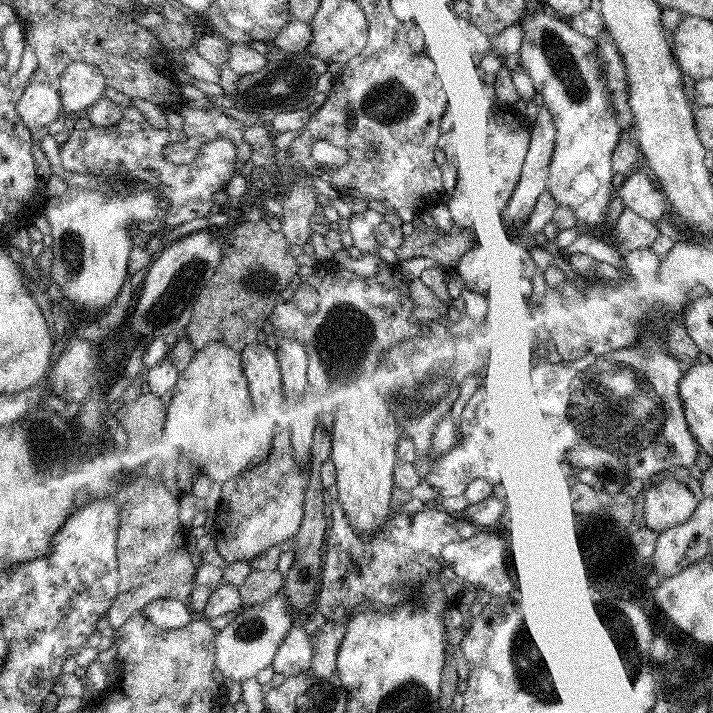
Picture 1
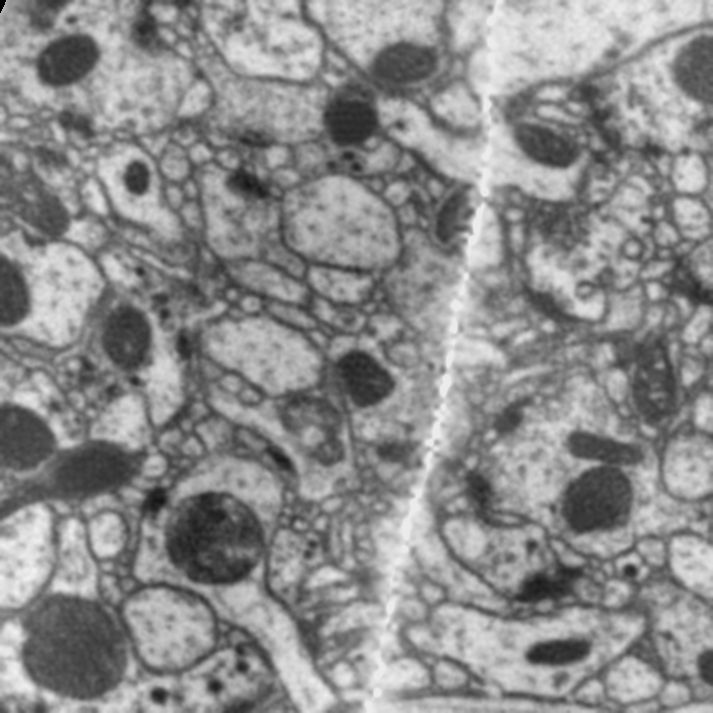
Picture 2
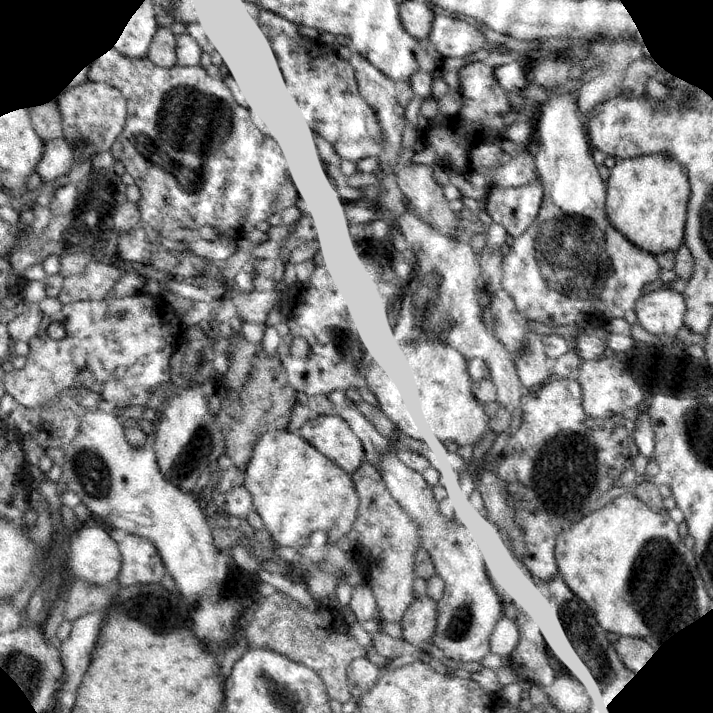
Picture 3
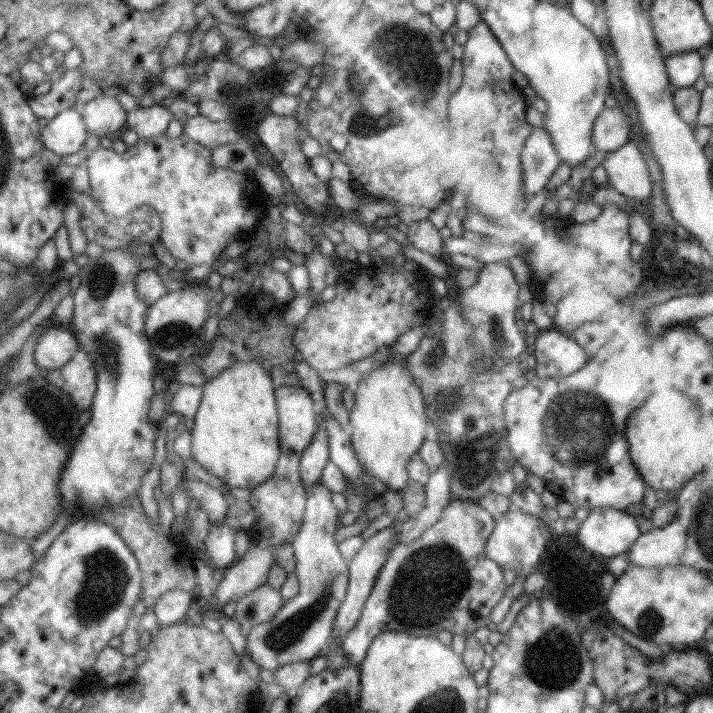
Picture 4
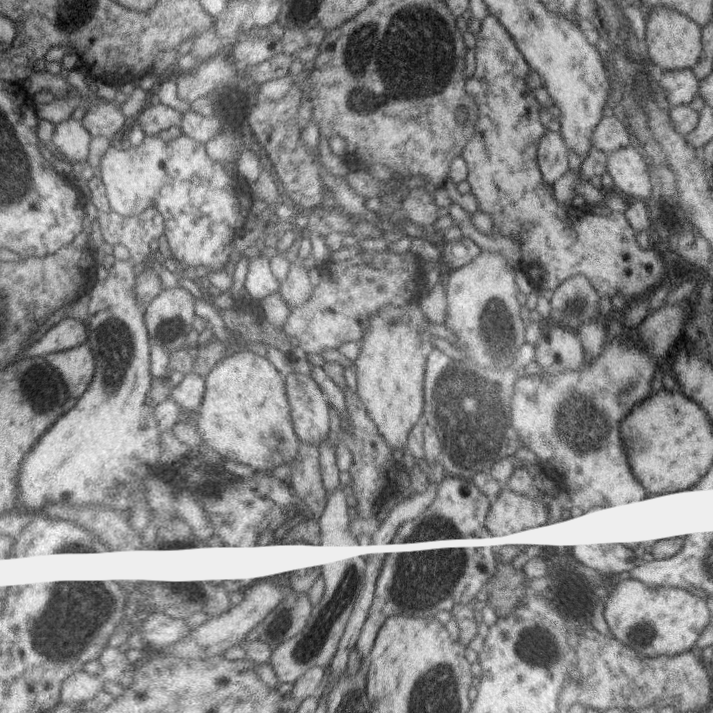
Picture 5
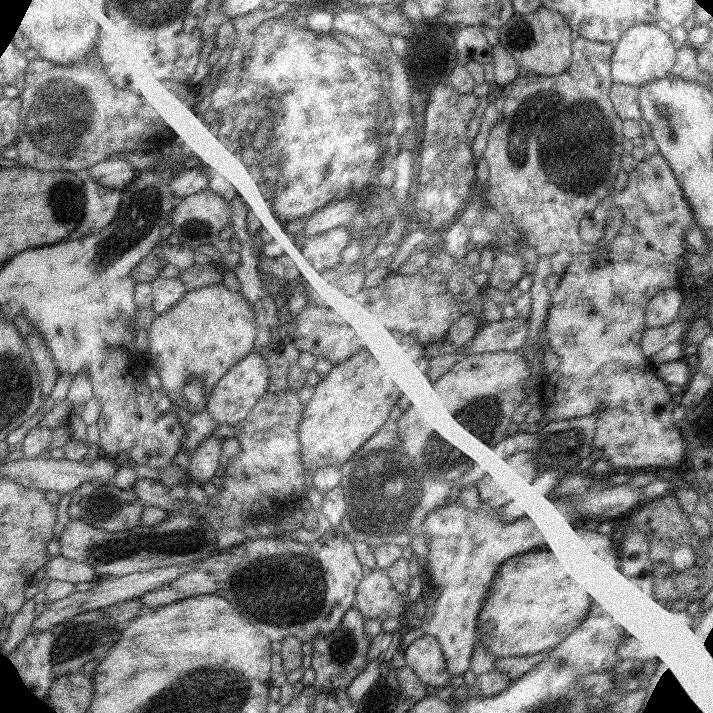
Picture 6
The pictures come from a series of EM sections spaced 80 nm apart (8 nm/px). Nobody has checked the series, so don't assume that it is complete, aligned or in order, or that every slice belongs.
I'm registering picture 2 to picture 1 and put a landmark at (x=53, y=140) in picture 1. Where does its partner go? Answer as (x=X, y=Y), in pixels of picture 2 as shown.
(x=656, y=179)

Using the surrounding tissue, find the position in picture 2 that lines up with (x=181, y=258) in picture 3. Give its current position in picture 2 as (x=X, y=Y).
(x=555, y=364)

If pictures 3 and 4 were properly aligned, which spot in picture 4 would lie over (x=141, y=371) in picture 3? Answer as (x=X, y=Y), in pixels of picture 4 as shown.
(x=200, y=234)

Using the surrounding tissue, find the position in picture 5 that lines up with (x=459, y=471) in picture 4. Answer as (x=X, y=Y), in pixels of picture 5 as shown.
(x=455, y=450)

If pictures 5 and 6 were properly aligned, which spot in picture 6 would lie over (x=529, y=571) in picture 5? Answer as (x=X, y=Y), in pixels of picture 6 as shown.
(x=362, y=653)

